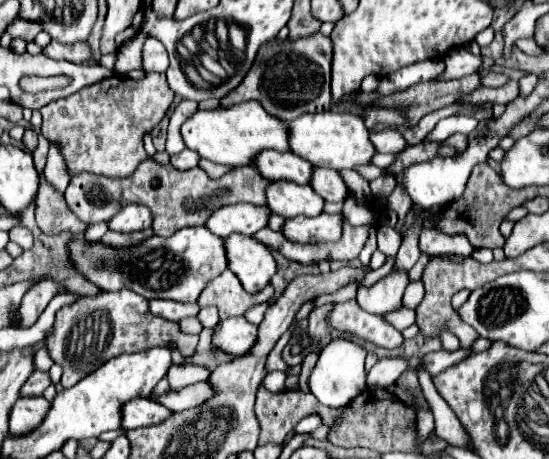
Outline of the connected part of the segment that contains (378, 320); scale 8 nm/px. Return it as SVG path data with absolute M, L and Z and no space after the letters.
M356 299L346 303L336 303L330 313L330 327L344 331L346 335L362 337L378 347L394 349L402 345L402 333L394 329L382 315L366 313Z

